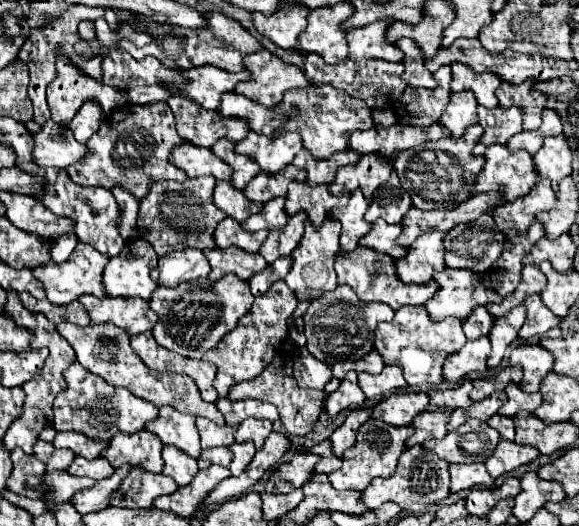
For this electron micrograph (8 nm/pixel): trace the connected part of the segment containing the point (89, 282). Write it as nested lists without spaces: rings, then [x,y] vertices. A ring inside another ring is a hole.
[[[78,243],[76,249],[72,251],[72,255],[64,263],[48,261],[46,265],[32,269],[32,275],[44,283],[44,291],[46,291],[50,303],[68,305],[70,301],[74,301],[86,293],[94,295],[94,297],[104,297],[104,287],[100,285],[100,281],[102,281],[102,271],[106,265],[108,265],[108,257],[104,257],[102,253],[96,253],[96,249],[92,249],[92,245]]]

